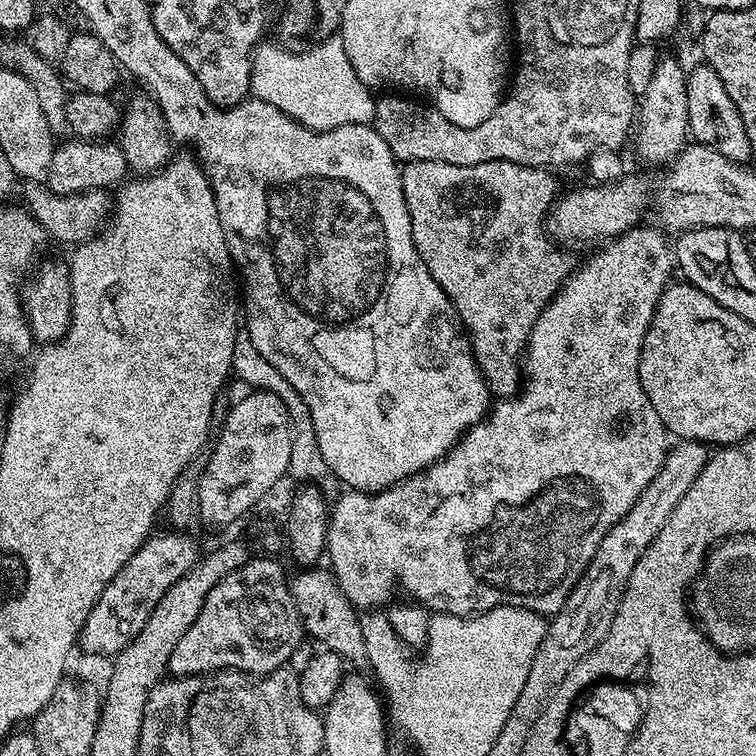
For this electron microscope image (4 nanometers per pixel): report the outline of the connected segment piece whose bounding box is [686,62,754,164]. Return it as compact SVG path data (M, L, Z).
M703 62L697 64L697 68L689 67L686 72L688 77L686 86L688 130L691 139L695 143L705 144L718 150L718 154L722 154L722 158L730 158L736 164L748 164L754 154L750 150L750 138L746 138L746 126L742 126L742 114L738 114L738 106L734 106L730 94L726 94L726 86L722 86L722 78L718 78L718 74L714 74L714 70L708 64Z

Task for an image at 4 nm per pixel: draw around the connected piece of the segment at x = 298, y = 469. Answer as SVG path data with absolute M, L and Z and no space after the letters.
M241 328L235 334L231 375L237 376L242 383L249 384L247 386L249 389L273 392L278 394L278 398L282 398L282 402L288 411L288 417L292 419L288 476L291 479L300 480L296 482L314 484L325 494L335 493L338 488L338 481L322 458L322 449L318 447L318 434L314 434L314 422L310 418L310 410L306 406L306 402L302 402L298 390L294 390L294 386L290 386L290 382L286 382L286 378L282 378L282 374L278 374L278 370L274 370L274 366L255 349L254 342L251 341L246 328Z

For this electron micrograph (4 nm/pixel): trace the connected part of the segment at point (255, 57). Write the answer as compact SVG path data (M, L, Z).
M326 36L323 40L305 47L296 56L296 60L280 60L280 52L271 48L268 42L261 43L252 53L252 86L251 95L262 102L270 102L270 106L278 106L282 114L286 114L291 120L297 120L302 126L306 126L315 132L334 130L338 126L350 126L351 124L372 124L376 115L377 97L354 74L354 66L350 66L350 58L346 58L346 46L342 38Z

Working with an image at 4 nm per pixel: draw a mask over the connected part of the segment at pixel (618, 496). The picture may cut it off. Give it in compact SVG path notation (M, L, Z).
M644 227L629 228L621 236L609 239L601 247L605 247L601 252L594 253L589 258L588 264L582 265L581 268L579 265L564 281L559 292L534 322L528 346L524 349L522 357L524 381L520 391L515 396L497 399L491 405L488 415L478 421L473 428L469 428L464 437L442 460L380 492L344 490L344 493L341 491L335 497L337 500L331 505L328 518L326 560L329 560L327 563L338 586L342 586L346 598L350 598L350 602L357 610L379 609L384 606L380 604L386 603L395 594L396 587L405 588L417 605L423 605L433 613L448 616L476 616L480 612L494 610L503 604L534 610L545 618L551 618L562 610L566 598L582 578L588 563L594 558L602 538L606 538L612 526L628 513L634 502L638 502L642 490L650 486L670 447L670 433L664 427L662 418L658 418L658 410L654 410L642 386L640 355L656 307L660 305L664 289L674 276L674 248L669 237L659 227Z

